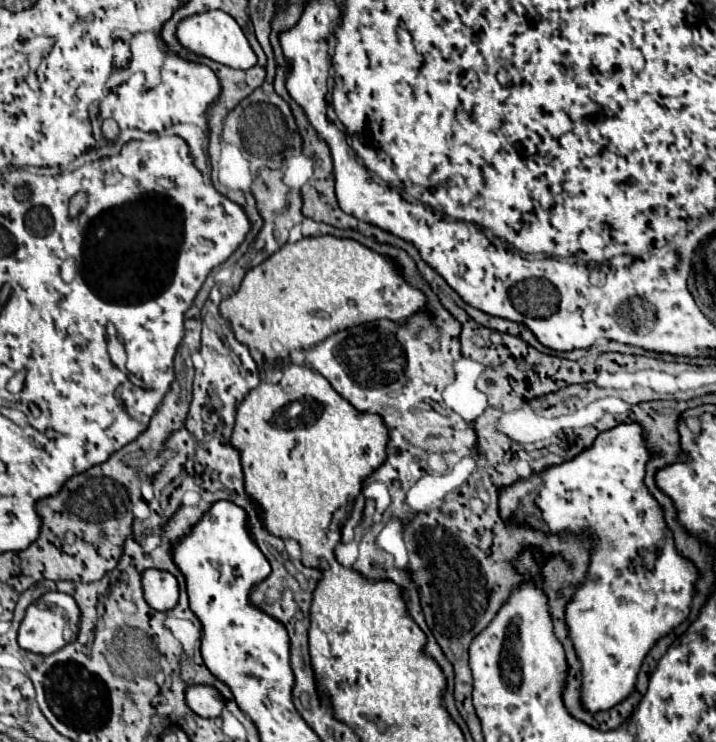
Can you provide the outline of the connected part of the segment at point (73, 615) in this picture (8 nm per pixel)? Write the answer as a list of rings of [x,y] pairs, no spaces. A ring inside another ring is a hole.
[[[49,591],[27,607],[25,617],[17,631],[17,643],[23,651],[37,653],[37,655],[51,655],[61,647],[65,647],[67,643],[75,641],[77,631],[79,631],[79,607],[75,599],[59,591]],[[43,607],[51,607],[51,609],[43,609]]]

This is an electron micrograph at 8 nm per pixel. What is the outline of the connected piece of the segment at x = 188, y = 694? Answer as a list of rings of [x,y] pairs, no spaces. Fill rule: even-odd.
[[[191,685],[185,691],[185,703],[195,715],[205,717],[205,719],[219,717],[225,705],[219,691],[213,687],[205,687],[205,685]]]

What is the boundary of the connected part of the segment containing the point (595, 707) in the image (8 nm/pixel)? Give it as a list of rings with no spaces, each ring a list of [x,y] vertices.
[[[619,423],[613,429],[601,431],[597,435],[597,439],[593,441],[593,445],[587,447],[585,451],[581,451],[577,457],[573,457],[573,459],[569,459],[565,463],[559,463],[557,467],[549,467],[549,471],[545,471],[543,477],[539,479],[541,481],[539,491],[535,491],[535,495],[533,495],[535,497],[535,505],[541,509],[541,517],[547,523],[547,535],[559,535],[559,533],[567,531],[567,533],[573,533],[573,535],[589,535],[589,537],[593,537],[591,561],[589,561],[589,569],[587,569],[585,581],[575,589],[575,593],[571,595],[569,603],[565,605],[567,633],[569,633],[569,639],[571,639],[573,649],[577,653],[577,659],[581,663],[581,675],[583,675],[583,681],[581,681],[581,705],[589,713],[609,711],[615,705],[619,705],[621,701],[625,701],[635,691],[639,669],[641,669],[645,657],[649,655],[649,651],[655,647],[655,643],[661,637],[665,637],[669,631],[673,631],[677,625],[681,625],[689,617],[691,599],[695,595],[695,583],[699,579],[699,571],[693,565],[693,561],[689,561],[689,559],[685,559],[685,557],[681,557],[677,553],[677,547],[675,547],[675,541],[673,541],[673,533],[671,533],[671,529],[667,527],[667,523],[663,519],[663,509],[655,501],[655,497],[649,493],[649,489],[645,485],[645,465],[647,465],[647,461],[651,457],[653,457],[653,453],[645,445],[643,427],[639,423]]]

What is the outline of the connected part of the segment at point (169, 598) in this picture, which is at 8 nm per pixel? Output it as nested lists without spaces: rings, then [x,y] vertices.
[[[147,569],[145,575],[141,575],[141,587],[145,591],[145,601],[155,611],[169,611],[177,605],[179,587],[177,579],[171,573]]]

